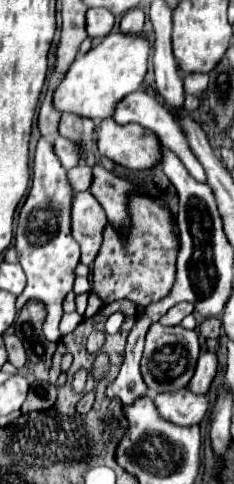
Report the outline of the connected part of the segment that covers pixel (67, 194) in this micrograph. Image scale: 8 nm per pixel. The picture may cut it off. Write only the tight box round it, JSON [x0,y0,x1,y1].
[16,137,80,342]

